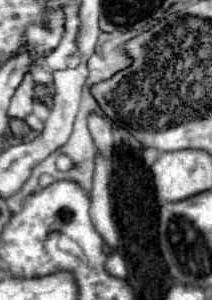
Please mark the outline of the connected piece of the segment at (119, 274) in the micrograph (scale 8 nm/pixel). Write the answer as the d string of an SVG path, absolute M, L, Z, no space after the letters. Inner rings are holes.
M113 250L113 252L109 254L109 258L107 258L107 262L105 262L105 268L107 268L107 272L109 272L111 276L115 276L115 278L125 278L125 276L127 276L125 262L123 262L123 258L121 258L121 254L119 254L117 250Z

